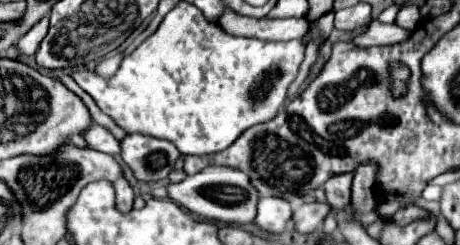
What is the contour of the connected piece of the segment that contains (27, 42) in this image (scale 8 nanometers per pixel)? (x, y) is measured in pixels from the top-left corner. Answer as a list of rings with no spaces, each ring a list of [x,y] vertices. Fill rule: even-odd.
[[[44,17],[42,21],[38,21],[20,41],[18,41],[18,51],[22,53],[22,55],[34,55],[36,51],[38,51],[38,47],[40,47],[40,41],[42,41],[42,37],[48,33],[48,17]]]

